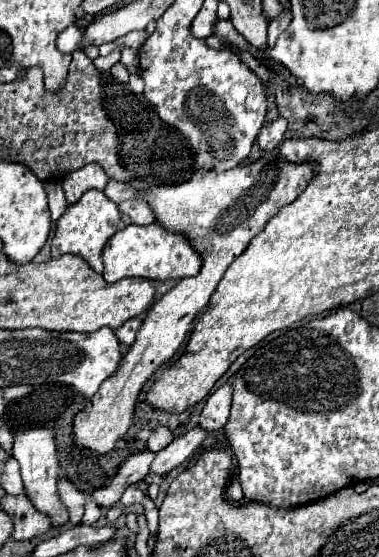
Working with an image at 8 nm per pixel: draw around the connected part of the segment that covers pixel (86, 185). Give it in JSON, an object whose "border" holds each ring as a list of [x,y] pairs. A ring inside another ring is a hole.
{"border":[[[91,163],[91,165],[85,165],[77,171],[71,171],[67,173],[63,179],[63,191],[65,191],[65,197],[67,197],[67,203],[75,203],[79,201],[79,197],[87,191],[87,189],[99,189],[103,191],[105,185],[109,183],[109,177],[103,173],[103,169],[99,169],[99,165]]]}

